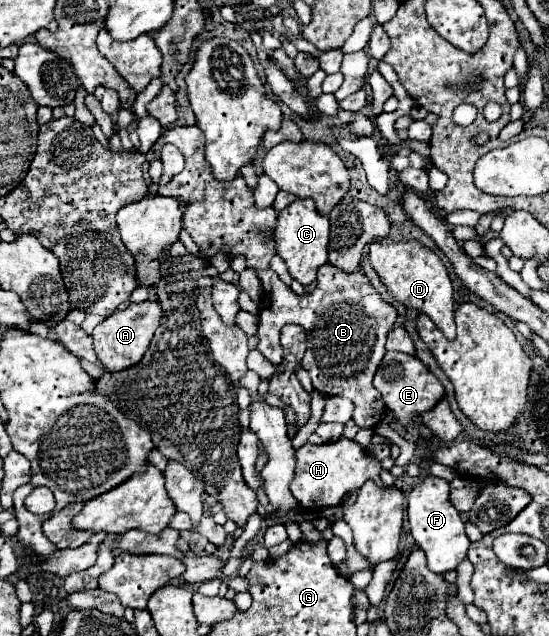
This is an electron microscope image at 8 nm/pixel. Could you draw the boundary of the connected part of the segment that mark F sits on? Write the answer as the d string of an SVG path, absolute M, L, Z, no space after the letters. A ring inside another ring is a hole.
M436 476L422 478L408 496L408 522L412 538L416 540L418 548L428 558L428 568L436 574L446 574L458 568L458 562L466 558L470 540L464 534L464 522L458 510L450 504L450 484Z

